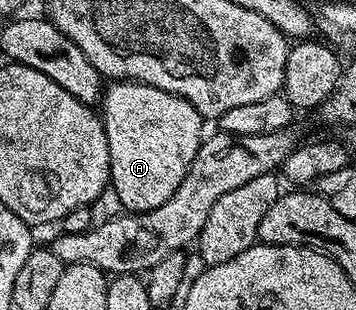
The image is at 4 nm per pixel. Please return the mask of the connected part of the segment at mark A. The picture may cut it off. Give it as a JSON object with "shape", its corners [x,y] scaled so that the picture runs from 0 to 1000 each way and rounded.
{"shape":[[[343,258],[309,268],[292,287],[278,371],[284,397],[295,403],[306,474],[306,587],[326,626],[334,626],[348,681],[410,684],[458,665],[458,652],[469,652],[469,639],[480,639],[480,626],[503,613],[565,468],[570,377],[559,355],[548,355],[537,329],[492,303],[469,303],[469,290],[447,290],[421,271],[390,271],[371,258]]]}

